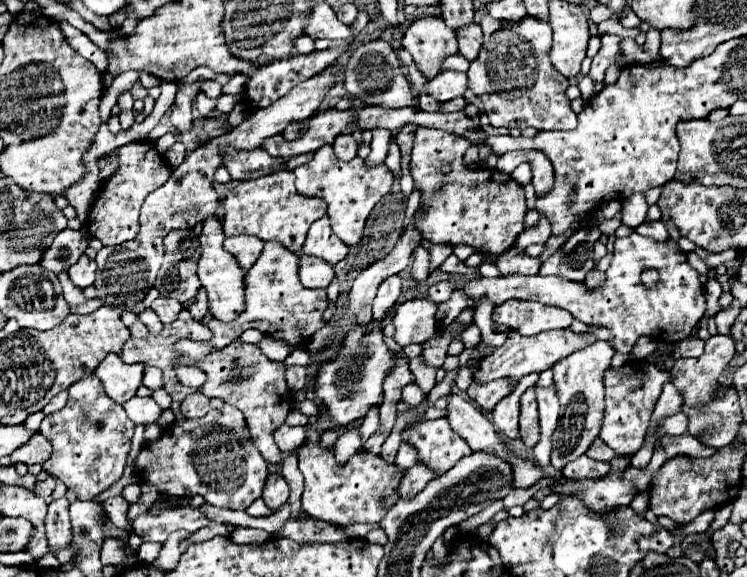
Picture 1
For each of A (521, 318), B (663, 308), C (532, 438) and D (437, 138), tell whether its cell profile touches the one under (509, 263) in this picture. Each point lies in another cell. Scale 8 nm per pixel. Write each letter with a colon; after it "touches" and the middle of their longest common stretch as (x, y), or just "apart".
A: apart
B: touches (519, 273)
C: apart
D: touches (506, 251)

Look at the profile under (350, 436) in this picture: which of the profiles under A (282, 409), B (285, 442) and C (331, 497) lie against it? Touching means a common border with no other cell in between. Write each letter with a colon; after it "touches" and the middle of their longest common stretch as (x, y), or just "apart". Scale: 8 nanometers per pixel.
A: apart
B: apart
C: touches (347, 461)

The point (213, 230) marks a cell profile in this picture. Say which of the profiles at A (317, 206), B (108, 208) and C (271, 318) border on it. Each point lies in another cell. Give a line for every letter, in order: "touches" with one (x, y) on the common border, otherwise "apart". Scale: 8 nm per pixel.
A: touches (222, 229)
B: apart
C: touches (244, 304)

